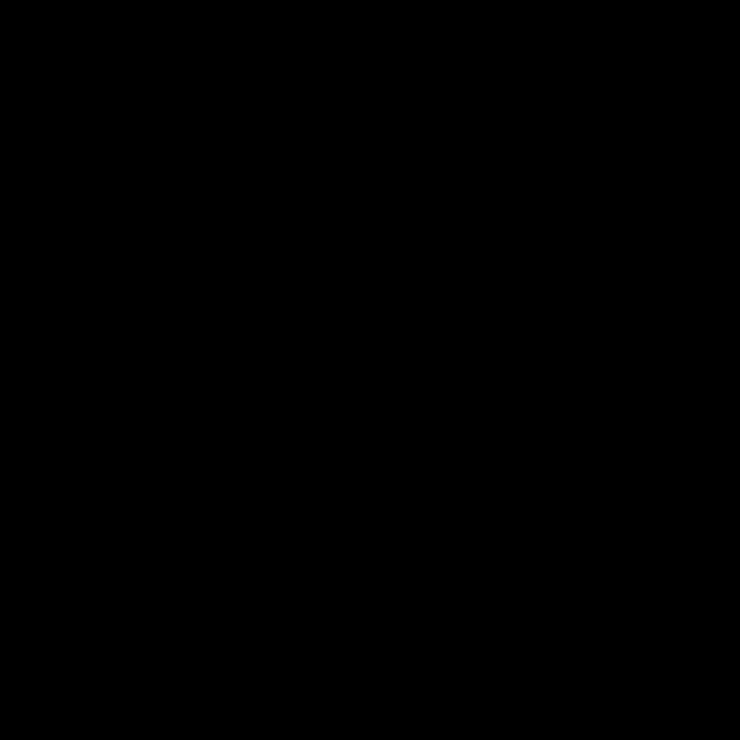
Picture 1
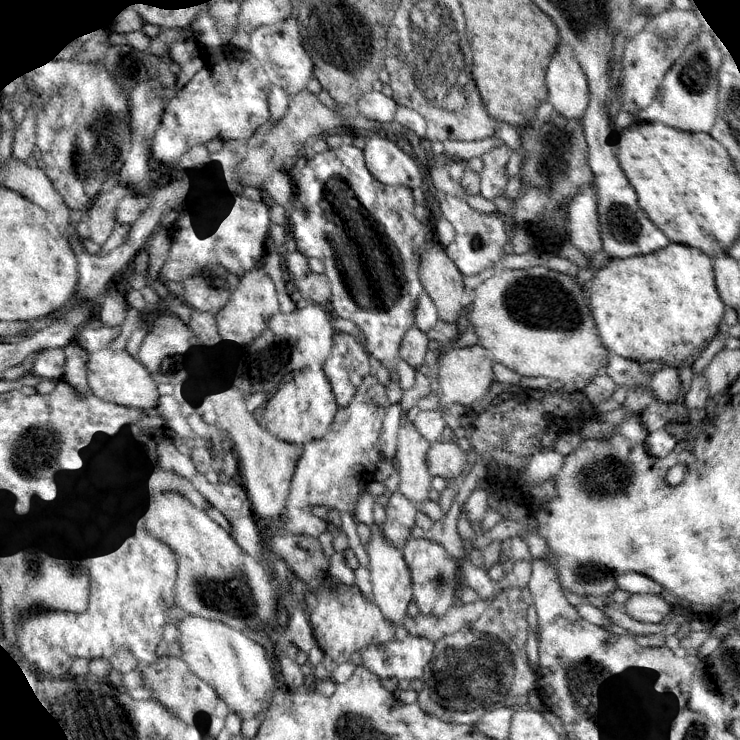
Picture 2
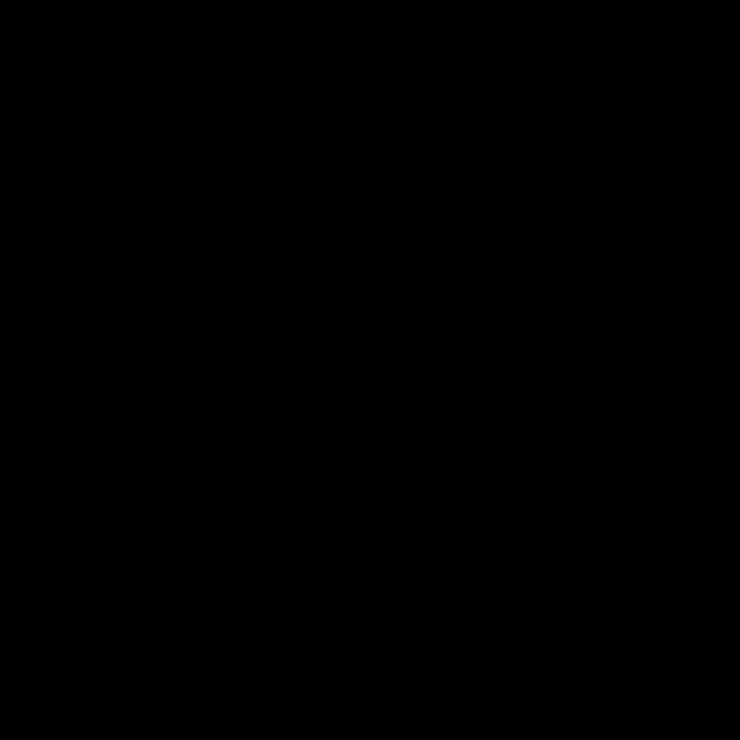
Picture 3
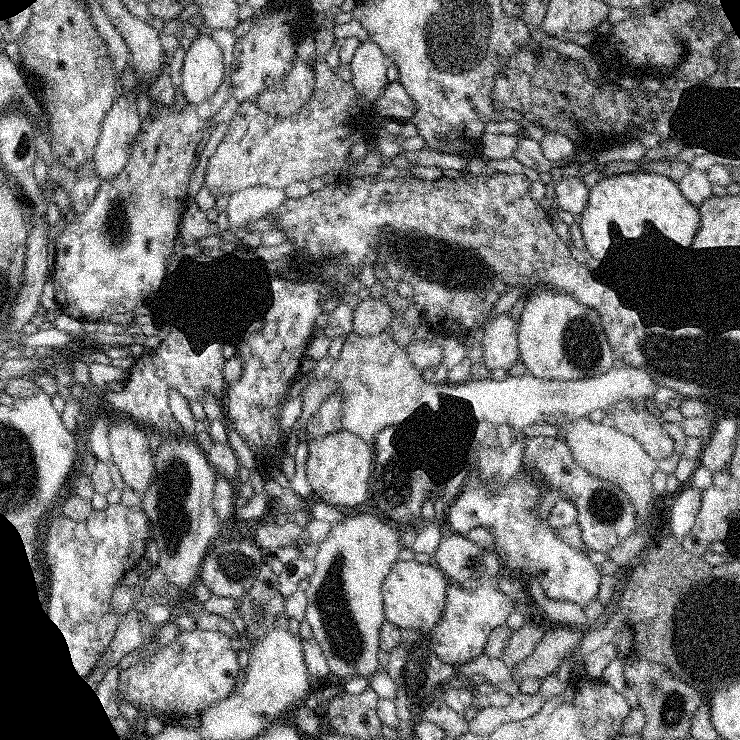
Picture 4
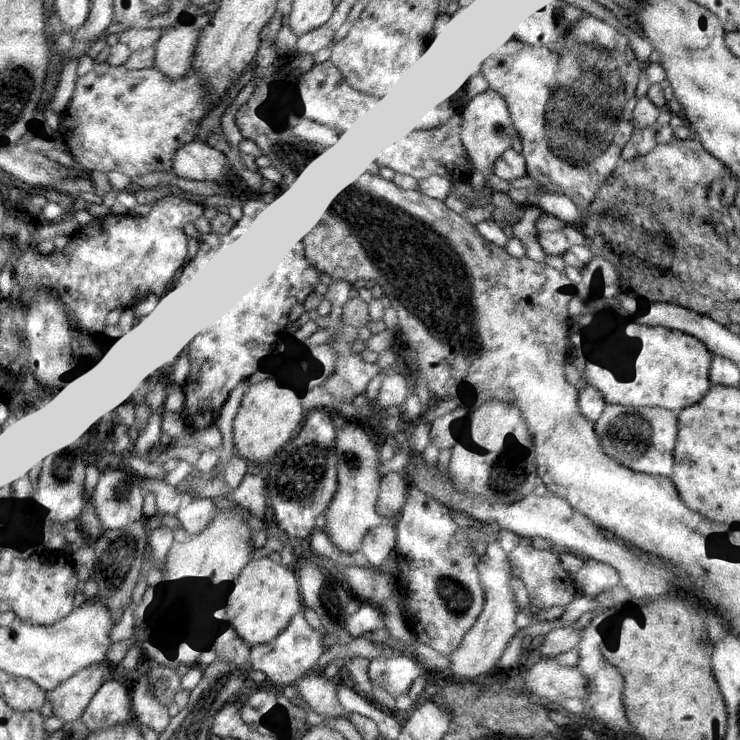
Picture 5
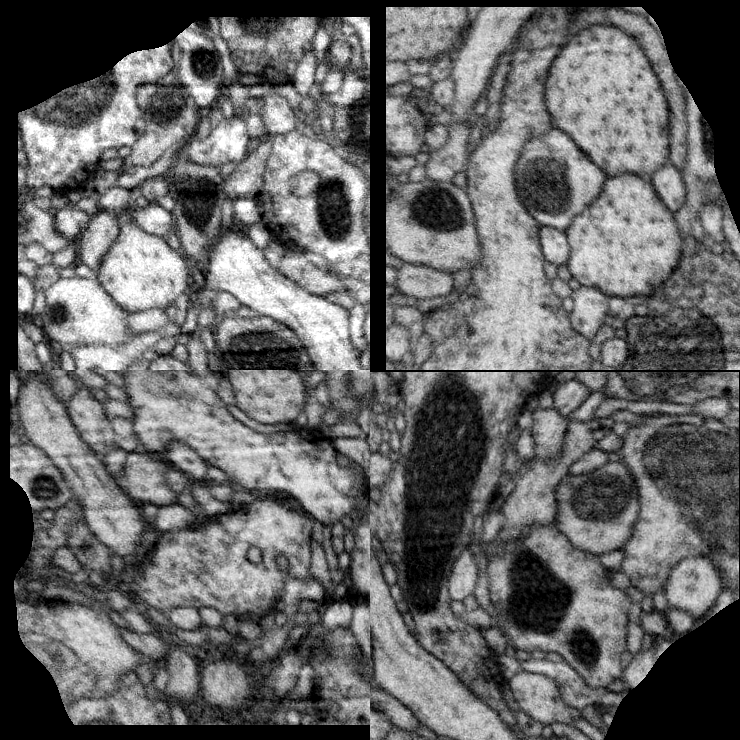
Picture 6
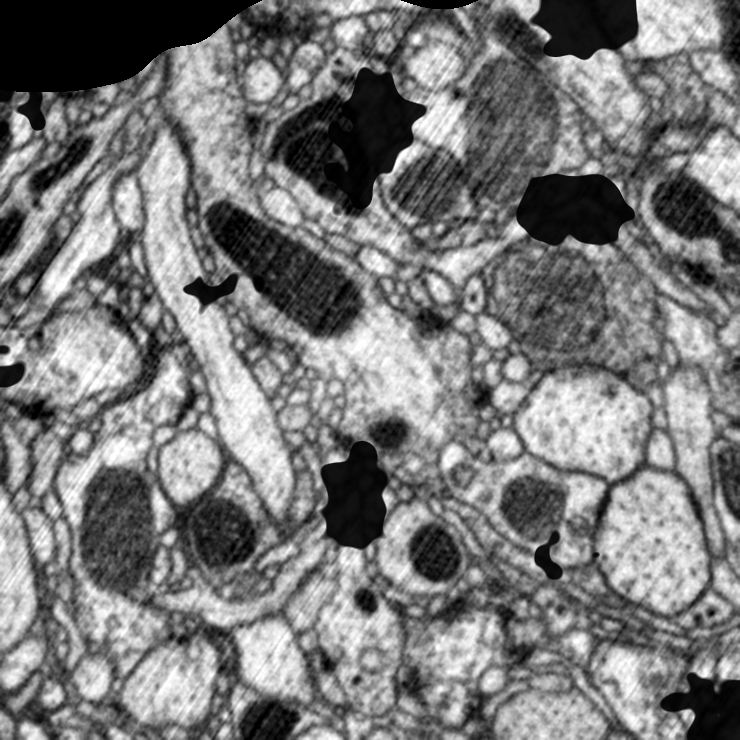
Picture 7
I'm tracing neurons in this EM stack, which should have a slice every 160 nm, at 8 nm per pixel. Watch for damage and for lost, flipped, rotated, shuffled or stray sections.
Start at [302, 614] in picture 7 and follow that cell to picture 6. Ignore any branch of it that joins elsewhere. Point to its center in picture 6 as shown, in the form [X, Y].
[294, 264]

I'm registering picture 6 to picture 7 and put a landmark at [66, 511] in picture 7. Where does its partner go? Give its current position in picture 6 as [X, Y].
[128, 423]

